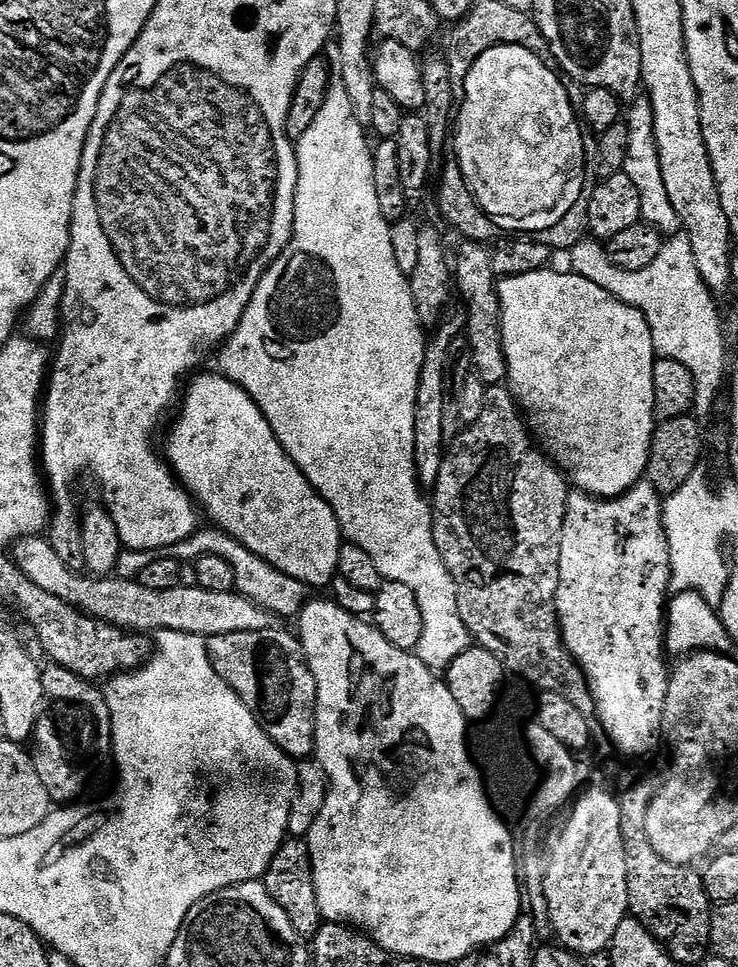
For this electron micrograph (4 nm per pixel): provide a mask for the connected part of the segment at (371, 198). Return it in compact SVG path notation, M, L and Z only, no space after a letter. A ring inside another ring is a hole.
M339 82L333 83L332 87L328 89L328 97L322 110L318 110L318 118L314 118L314 122L310 122L310 130L306 130L306 134L302 134L294 144L296 166L300 170L300 177L296 180L294 214L292 226L290 226L291 236L282 255L272 262L264 272L264 276L258 281L249 305L240 312L238 326L219 349L219 371L228 379L233 380L239 388L246 390L246 394L250 394L250 398L260 407L270 430L274 430L284 452L299 466L304 477L312 483L321 498L334 510L340 523L343 539L349 544L358 545L366 554L370 554L370 558L374 560L374 565L378 568L378 574L385 581L402 583L403 586L408 586L413 591L417 598L417 604L421 608L422 622L424 623L418 647L420 661L433 670L447 670L454 662L454 658L467 650L472 639L471 632L460 620L460 611L456 601L456 584L452 580L446 562L442 562L442 558L438 554L438 546L434 542L432 533L432 509L426 496L423 496L425 493L416 476L415 412L418 402L419 376L422 374L426 347L426 336L424 338L426 328L420 323L414 297L411 294L409 277L405 270L403 272L400 269L400 264L396 261L396 248L392 245L393 229L378 206L378 190L374 190L373 149L370 144L368 148L368 140L364 137L364 128L365 125L352 110L352 103L346 94L344 85Z

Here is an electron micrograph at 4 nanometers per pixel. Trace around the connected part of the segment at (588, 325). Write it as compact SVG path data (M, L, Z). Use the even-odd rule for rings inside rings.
M541 270L522 274L521 276L505 276L499 281L501 302L501 334L505 358L508 363L506 384L516 401L519 411L526 417L526 423L534 433L535 439L542 445L543 451L563 471L573 485L576 484L581 493L597 498L611 498L629 492L635 484L641 483L648 470L648 455L652 445L656 403L654 402L654 366L657 362L656 347L652 341L652 331L646 318L638 309L631 308L618 298L611 296L602 286L589 282L571 270L552 272Z

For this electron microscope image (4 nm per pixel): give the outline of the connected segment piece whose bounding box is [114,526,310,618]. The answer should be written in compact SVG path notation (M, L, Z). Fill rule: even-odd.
M201 527L194 534L190 534L190 538L186 538L169 548L155 548L154 550L124 548L118 554L114 573L115 579L139 580L143 568L150 566L150 562L154 562L157 558L170 558L171 560L187 562L188 559L191 561L198 556L218 554L218 558L226 558L226 562L230 562L231 568L234 569L235 591L239 592L241 596L246 597L247 600L254 602L274 616L281 618L299 617L301 610L310 599L310 589L307 584L298 582L298 578L290 578L290 574L282 574L282 570L278 570L270 562L258 558L258 554L246 550L246 546L242 546L242 542L238 542L233 536L221 532L219 528L207 527Z

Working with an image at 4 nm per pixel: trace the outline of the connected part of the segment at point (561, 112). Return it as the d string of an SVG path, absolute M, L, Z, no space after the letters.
M517 42L486 50L463 73L464 92L462 88L458 115L454 120L454 160L460 165L464 180L479 202L480 209L485 216L498 222L501 229L508 225L508 216L524 216L552 204L548 198L548 168L554 168L554 172L560 176L568 160L566 152L572 152L570 148L574 148L572 144L576 144L576 140L586 140L577 109L576 112L572 109L572 100L564 89L565 81L561 73L552 68L547 68L543 58L535 56L524 42Z

